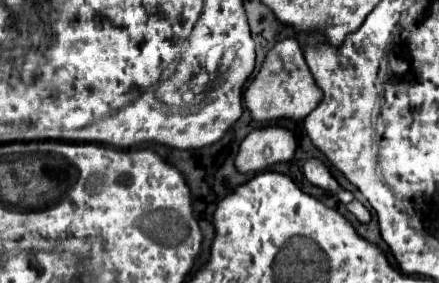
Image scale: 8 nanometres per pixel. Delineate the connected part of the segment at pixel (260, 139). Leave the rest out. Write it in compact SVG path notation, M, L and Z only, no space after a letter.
M284 127L254 129L242 143L236 155L238 173L260 173L268 167L290 161L296 151L294 135Z

